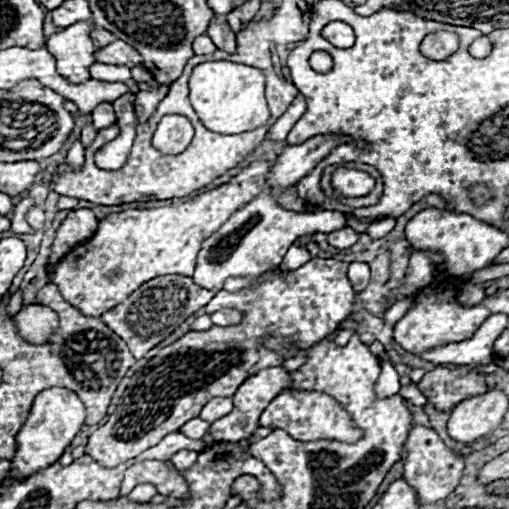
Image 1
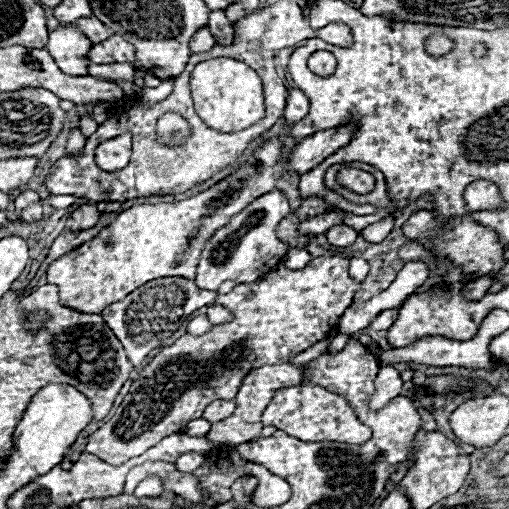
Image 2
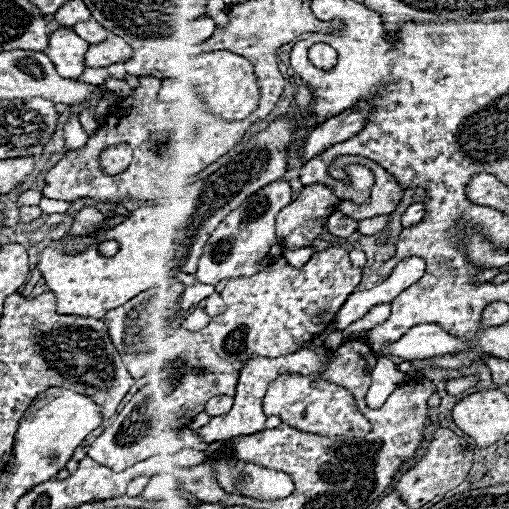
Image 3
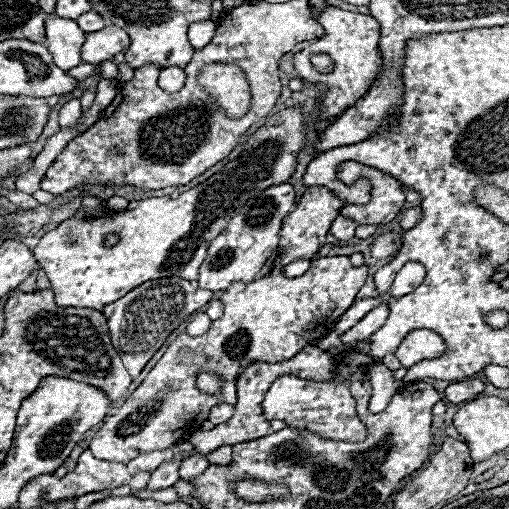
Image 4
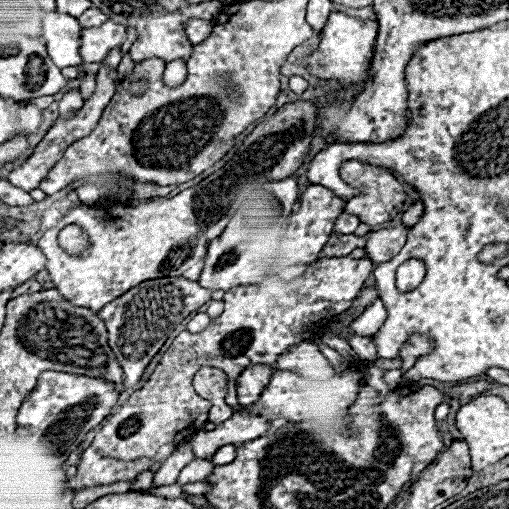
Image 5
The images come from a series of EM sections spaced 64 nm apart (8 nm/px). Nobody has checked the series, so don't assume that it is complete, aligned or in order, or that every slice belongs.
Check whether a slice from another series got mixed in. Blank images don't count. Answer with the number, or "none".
none

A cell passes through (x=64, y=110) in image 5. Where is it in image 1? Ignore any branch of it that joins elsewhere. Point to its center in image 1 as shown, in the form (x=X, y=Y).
(x=76, y=157)

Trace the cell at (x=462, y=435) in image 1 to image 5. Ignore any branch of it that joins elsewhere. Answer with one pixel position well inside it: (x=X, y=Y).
(x=492, y=429)

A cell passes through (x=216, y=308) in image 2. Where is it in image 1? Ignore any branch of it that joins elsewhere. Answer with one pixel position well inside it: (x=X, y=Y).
(x=225, y=318)

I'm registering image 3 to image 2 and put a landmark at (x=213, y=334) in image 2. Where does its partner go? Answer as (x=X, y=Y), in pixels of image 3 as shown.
(x=213, y=327)

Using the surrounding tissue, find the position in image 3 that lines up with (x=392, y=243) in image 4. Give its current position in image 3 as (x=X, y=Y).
(x=392, y=236)

